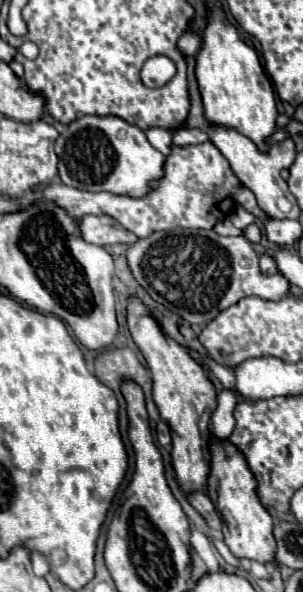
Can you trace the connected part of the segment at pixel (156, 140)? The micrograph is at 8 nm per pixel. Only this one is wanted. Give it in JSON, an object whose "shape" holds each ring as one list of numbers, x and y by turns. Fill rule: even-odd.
{"shape":[[152,127,150,131,146,131,146,137,148,137,148,141,150,141,160,153,164,153,166,157,170,155,170,149,172,149,172,135,170,135,170,131]]}

